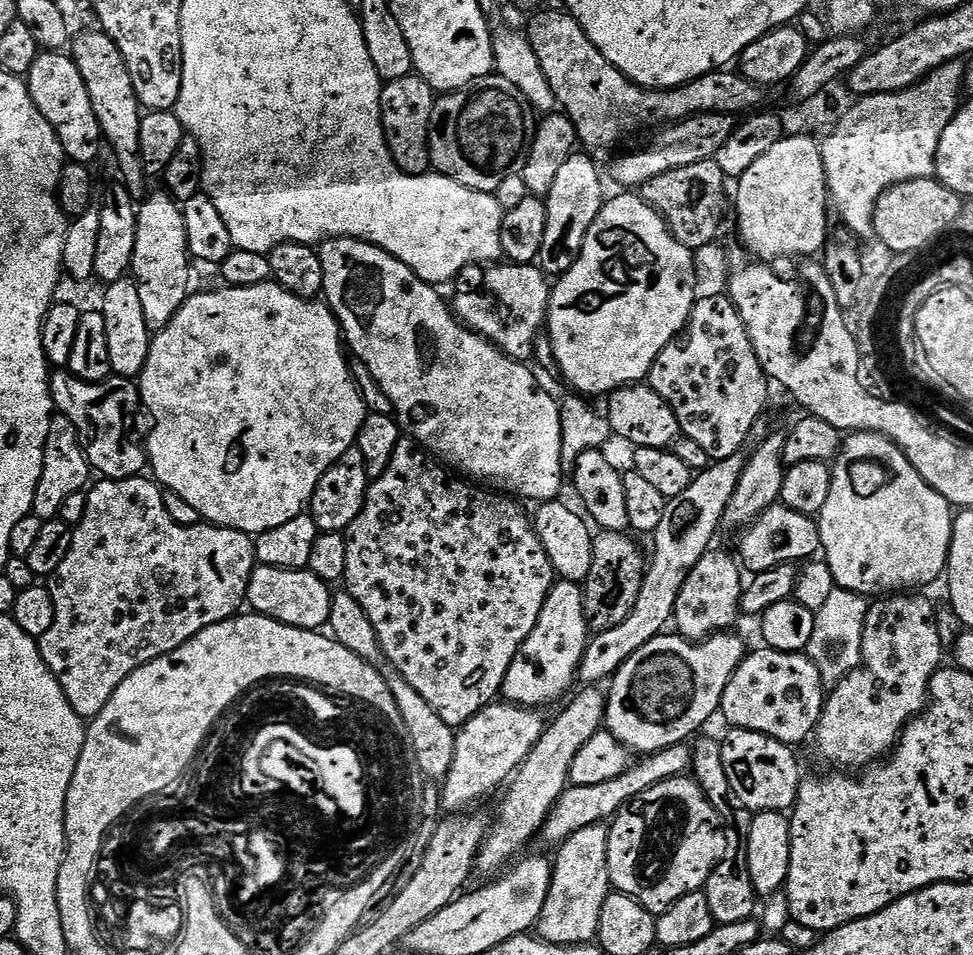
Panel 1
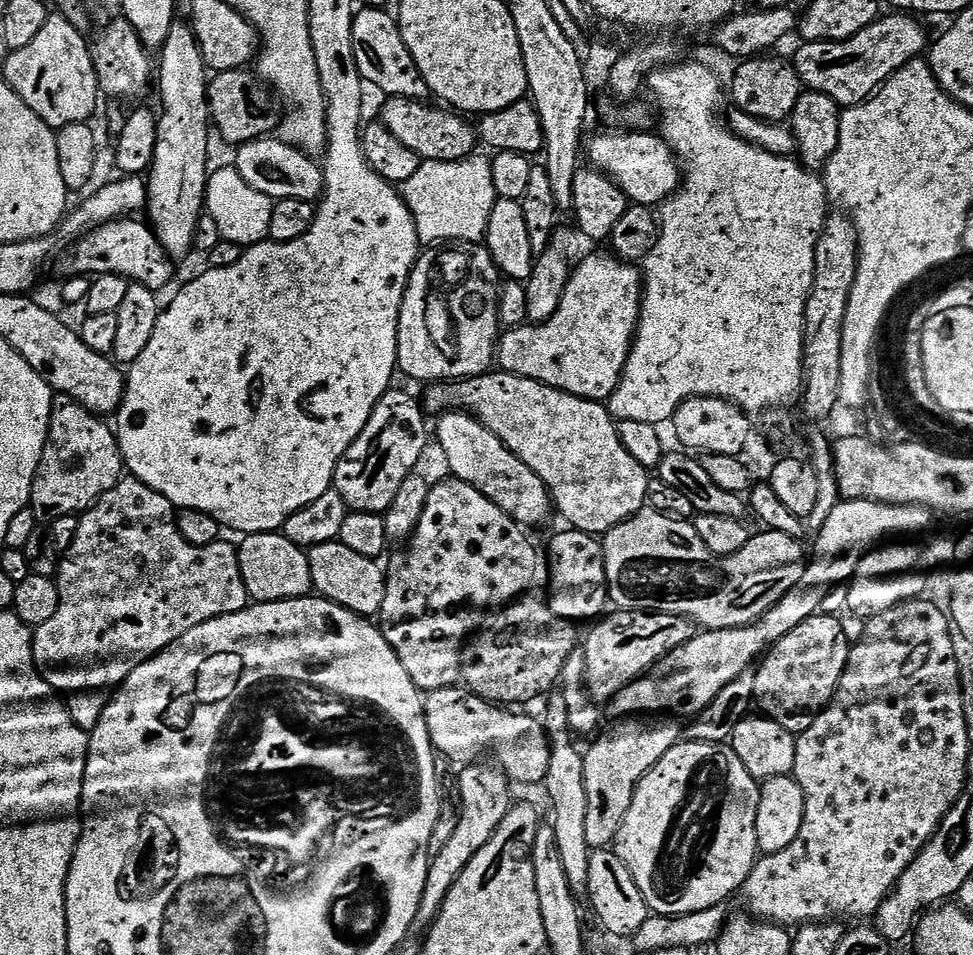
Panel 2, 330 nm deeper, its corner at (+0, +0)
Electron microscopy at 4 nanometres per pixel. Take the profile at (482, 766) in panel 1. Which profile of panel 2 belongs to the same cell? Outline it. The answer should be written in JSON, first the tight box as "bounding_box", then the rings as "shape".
{"bounding_box":[412,762,510,933],"shape":[[[476,762],[463,769],[464,773],[459,773],[458,787],[460,789],[460,799],[458,801],[458,815],[456,818],[456,829],[451,838],[442,846],[442,851],[437,856],[431,857],[426,874],[426,890],[422,890],[422,902],[418,906],[418,914],[412,923],[412,932],[423,933],[436,919],[440,913],[442,902],[446,894],[450,894],[450,886],[458,882],[458,874],[466,870],[466,866],[490,842],[490,838],[498,830],[502,818],[508,813],[510,799],[508,800],[508,787],[510,781],[499,767],[491,763]]]}

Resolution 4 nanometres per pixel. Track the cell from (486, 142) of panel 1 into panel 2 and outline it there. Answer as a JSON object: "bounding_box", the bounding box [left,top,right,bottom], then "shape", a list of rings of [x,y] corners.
{"bounding_box":[378,96,478,161],"shape":[[[389,96],[383,101],[384,109],[378,112],[379,119],[384,121],[386,130],[402,142],[409,150],[414,150],[421,161],[425,160],[465,160],[478,148],[478,132],[467,124],[463,115],[443,107],[431,108],[424,100],[411,100],[401,96]]]}

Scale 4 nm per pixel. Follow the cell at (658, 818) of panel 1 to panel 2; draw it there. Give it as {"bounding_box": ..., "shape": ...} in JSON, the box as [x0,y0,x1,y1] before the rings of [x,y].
{"bounding_box":[614,739,760,918],"shape":[[[685,739],[676,744],[638,782],[630,810],[622,818],[614,850],[634,874],[642,898],[655,915],[675,918],[698,910],[719,908],[739,893],[758,859],[758,798],[760,784],[742,766],[727,743]]]}

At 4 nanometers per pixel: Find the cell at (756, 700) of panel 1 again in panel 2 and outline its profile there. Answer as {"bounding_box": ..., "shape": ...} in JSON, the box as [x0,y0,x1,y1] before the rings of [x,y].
{"bounding_box":[754,614,850,734],"shape":[[[817,614],[806,618],[802,626],[794,626],[790,634],[786,634],[777,644],[768,649],[766,655],[759,661],[755,669],[754,690],[756,691],[754,700],[759,711],[765,716],[769,716],[778,726],[786,726],[794,734],[799,734],[807,730],[816,720],[818,713],[823,712],[832,700],[832,695],[836,693],[838,682],[846,670],[846,662],[850,651],[845,631],[842,628],[842,620],[832,614]]]}

